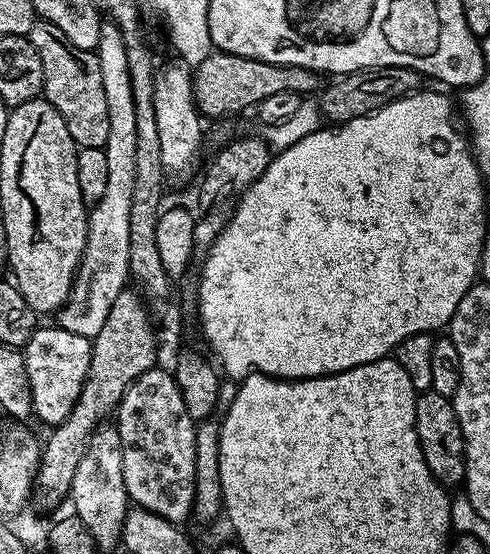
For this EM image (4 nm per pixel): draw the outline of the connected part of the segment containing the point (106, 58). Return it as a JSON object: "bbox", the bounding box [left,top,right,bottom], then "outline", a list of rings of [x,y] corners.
{"bbox":[56,22,135,340],"outline":[[[102,22],[99,29],[99,45],[97,46],[99,57],[99,73],[103,73],[103,93],[107,93],[107,141],[105,142],[105,156],[107,157],[107,190],[103,197],[92,204],[89,211],[89,232],[87,233],[87,245],[81,258],[81,264],[77,266],[77,275],[73,279],[73,288],[69,299],[56,312],[56,326],[67,329],[67,333],[79,333],[79,337],[87,337],[93,340],[103,329],[107,322],[107,313],[111,313],[111,305],[115,305],[115,297],[119,297],[121,291],[126,290],[130,282],[129,262],[131,261],[131,192],[135,189],[135,97],[131,91],[131,69],[127,65],[127,49],[119,29],[114,23]]]}

